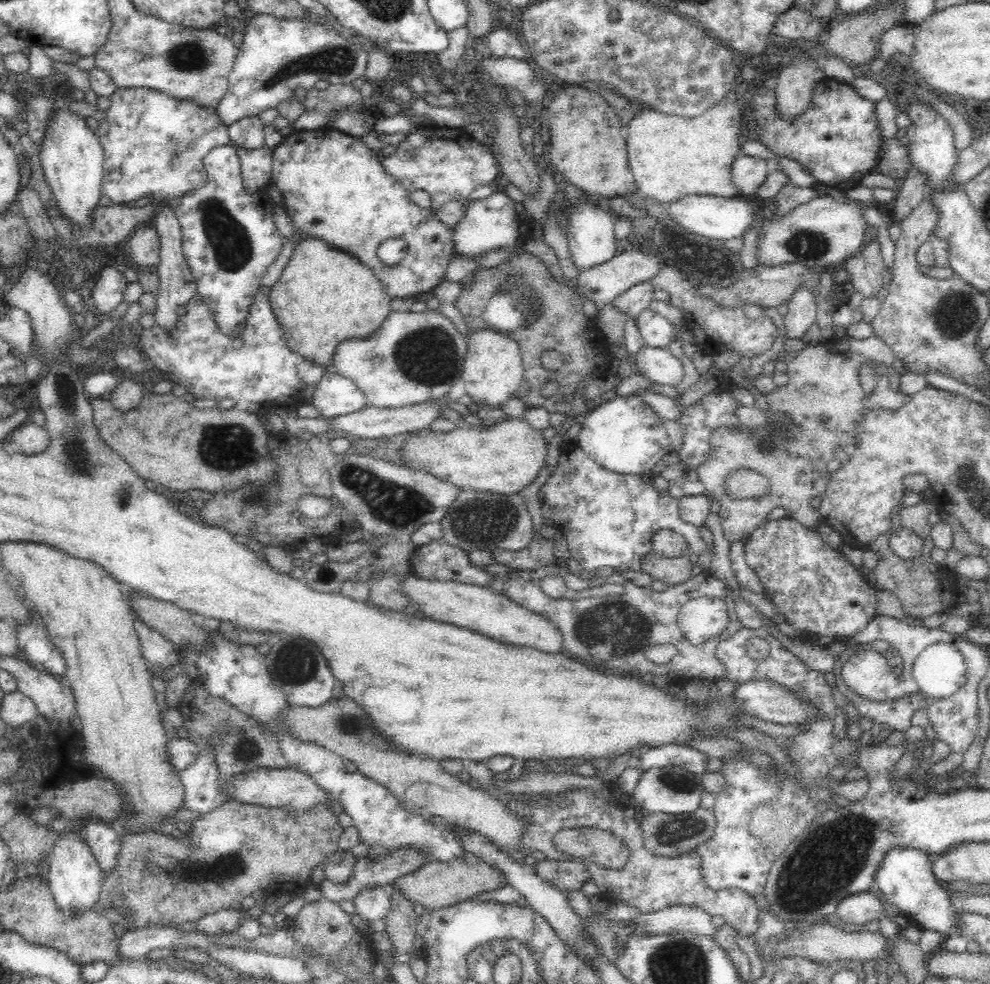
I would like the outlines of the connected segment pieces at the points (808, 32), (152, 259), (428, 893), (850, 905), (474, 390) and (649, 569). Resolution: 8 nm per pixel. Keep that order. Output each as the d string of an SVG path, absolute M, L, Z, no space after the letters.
M792 8L788 12L784 12L774 28L774 34L780 34L784 38L792 38L796 40L818 40L822 36L822 26L820 26L820 18L818 14L814 14L812 10L802 10L802 8Z
M154 224L136 228L134 234L128 238L128 246L132 248L134 266L154 270L158 262L162 260L162 244L160 244L160 236Z
M464 852L460 860L454 862L426 862L414 872L408 872L400 878L396 878L390 886L390 894L402 894L412 906L422 906L428 912L452 908L456 904L468 902L474 896L482 892L494 892L498 888L508 886L500 872L492 868L492 864L486 864L482 858L476 858L470 852Z
M858 892L842 898L836 906L836 916L844 924L858 924L864 926L866 922L880 920L884 912L884 906L880 904L876 894L870 892Z
M490 328L474 330L466 334L468 340L468 356L466 366L462 370L462 378L466 382L466 396L480 408L504 408L510 400L516 398L518 388L524 380L524 364L520 346L504 332L496 332Z
M650 552L642 558L642 572L650 574L654 580L664 582L666 586L678 586L692 578L690 556L680 558L664 558L656 552Z

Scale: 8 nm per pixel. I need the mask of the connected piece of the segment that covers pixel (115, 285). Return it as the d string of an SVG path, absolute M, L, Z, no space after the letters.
M104 268L90 290L90 302L96 308L96 316L110 316L114 308L124 302L126 276L122 276L116 268Z

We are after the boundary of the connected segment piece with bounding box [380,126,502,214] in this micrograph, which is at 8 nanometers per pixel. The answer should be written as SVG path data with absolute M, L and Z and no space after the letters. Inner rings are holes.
M418 126L396 146L390 156L380 156L380 164L382 168L386 168L388 174L398 178L406 190L428 192L432 214L436 214L448 202L468 204L468 196L478 186L498 188L498 180L502 174L496 154L486 148L486 142L476 142L462 128L452 130L444 126L438 126L438 130L422 130L422 126ZM414 152L416 158L410 158L410 154Z

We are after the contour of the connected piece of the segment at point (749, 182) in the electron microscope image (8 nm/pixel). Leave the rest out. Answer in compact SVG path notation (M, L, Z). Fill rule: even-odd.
M738 156L732 162L732 182L738 186L742 196L752 196L756 190L766 182L772 168L770 162L764 158L754 156Z

